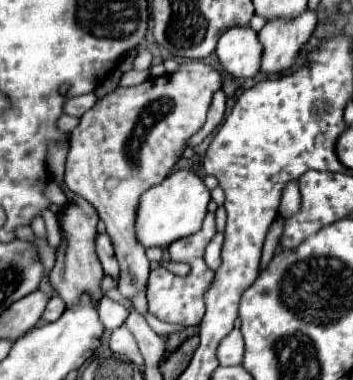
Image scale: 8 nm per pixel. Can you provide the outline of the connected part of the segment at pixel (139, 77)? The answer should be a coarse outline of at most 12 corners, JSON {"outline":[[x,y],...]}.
{"outline":[[132,69],[122,75],[119,86],[129,87],[144,82],[143,71]]}

